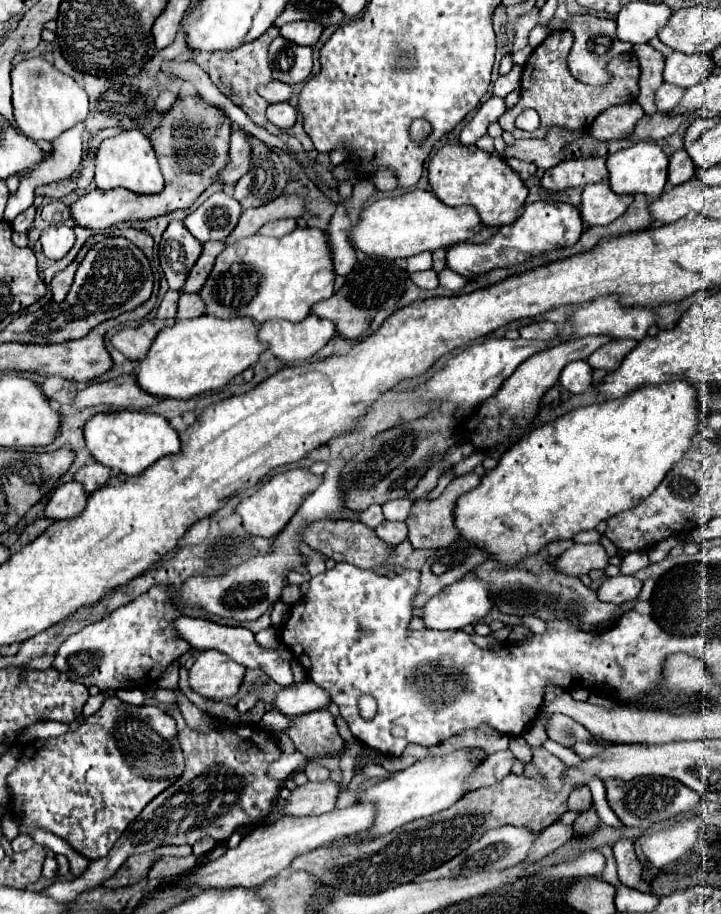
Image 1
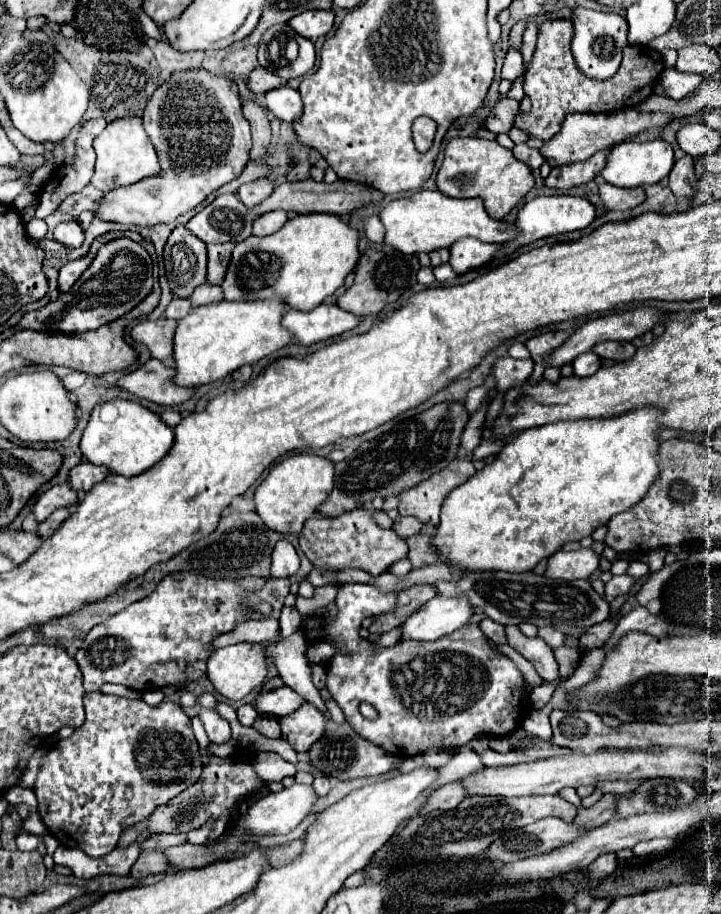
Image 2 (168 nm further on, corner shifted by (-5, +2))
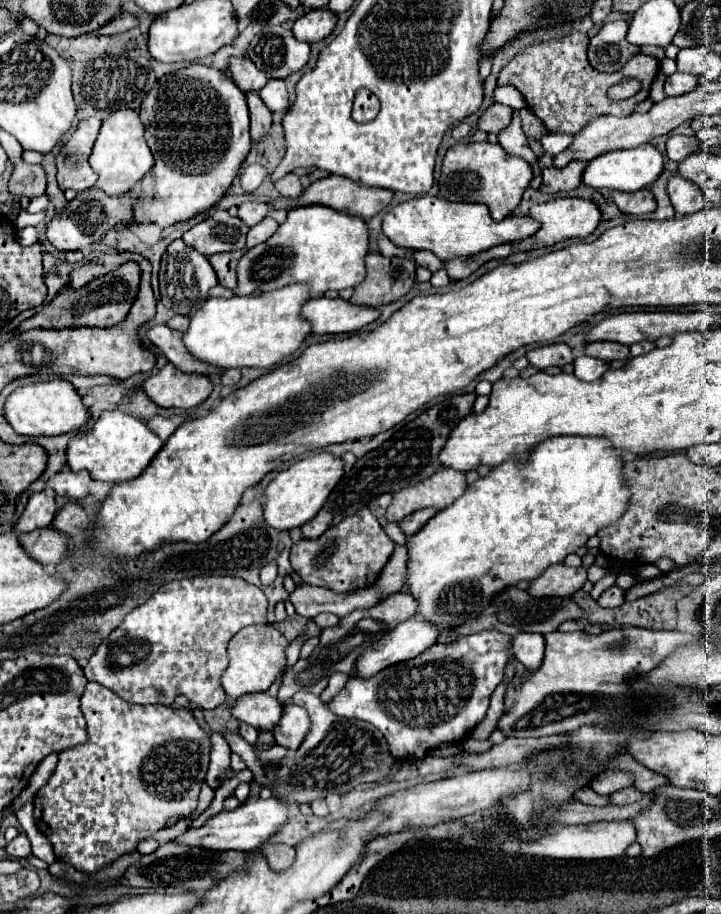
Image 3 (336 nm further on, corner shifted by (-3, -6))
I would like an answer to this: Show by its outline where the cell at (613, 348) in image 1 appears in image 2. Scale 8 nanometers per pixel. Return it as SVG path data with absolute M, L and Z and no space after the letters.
M603 341L603 343L597 343L593 347L593 351L603 357L603 359L613 359L613 361L625 361L625 359L631 359L633 353L635 353L635 347L633 343L629 341Z

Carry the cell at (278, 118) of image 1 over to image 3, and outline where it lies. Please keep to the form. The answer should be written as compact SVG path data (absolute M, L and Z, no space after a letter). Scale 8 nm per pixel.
M271 79L261 91L259 91L263 103L267 105L267 109L271 113L287 113L289 111L289 99L287 99L287 89L285 89L285 83L279 79Z

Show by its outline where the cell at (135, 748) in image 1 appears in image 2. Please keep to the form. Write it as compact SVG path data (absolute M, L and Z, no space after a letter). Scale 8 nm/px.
M93 691L93 693L85 693L85 723L69 737L69 739L63 739L63 741L57 741L57 745L43 757L43 765L41 765L41 771L37 775L37 781L35 781L35 795L37 795L37 813L41 815L47 831L51 835L55 835L59 839L59 845L67 847L67 849L81 849L85 851L89 857L103 857L107 853L111 853L115 847L117 847L117 841L121 837L121 833L145 819L151 817L151 813L165 805L167 801L171 801L173 797L177 797L181 791L185 791L189 785L193 785L199 777L201 777L201 769L203 769L203 759L201 759L201 753L199 753L199 745L197 745L197 739L193 735L193 727L191 727L191 719L187 717L187 713L173 701L163 701L161 705L157 707L151 707L147 705L143 699L127 699L127 697L117 697L117 695L105 695L101 691Z

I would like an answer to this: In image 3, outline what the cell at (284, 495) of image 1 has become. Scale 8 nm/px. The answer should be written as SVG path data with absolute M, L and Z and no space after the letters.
M315 453L305 459L291 463L287 469L279 471L275 479L265 487L265 503L263 503L263 517L273 529L291 531L303 527L311 521L319 509L325 505L329 493L343 477L343 461L331 453Z

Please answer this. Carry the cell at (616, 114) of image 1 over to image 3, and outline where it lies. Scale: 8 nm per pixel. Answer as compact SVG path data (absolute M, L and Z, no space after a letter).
M573 161L563 169L555 169L555 167L545 169L539 191L547 195L559 195L559 193L569 193L577 189L581 185L585 167L587 167L585 161Z

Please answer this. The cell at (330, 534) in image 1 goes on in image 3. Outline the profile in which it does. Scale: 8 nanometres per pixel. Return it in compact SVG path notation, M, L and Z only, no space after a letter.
M363 507L355 515L345 517L339 525L327 529L321 537L301 537L297 543L293 543L291 565L301 575L303 583L329 587L335 593L345 593L373 585L393 555L393 549L395 543L385 535L377 517L367 507Z

